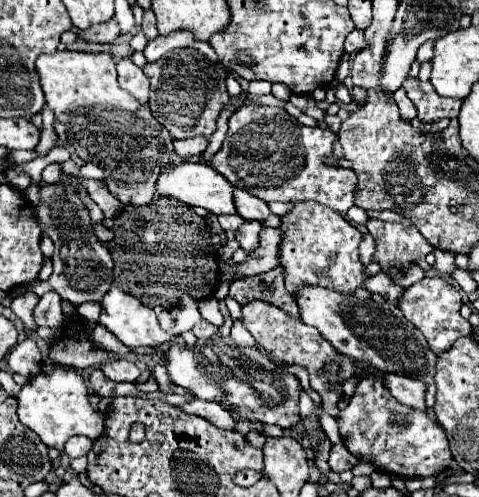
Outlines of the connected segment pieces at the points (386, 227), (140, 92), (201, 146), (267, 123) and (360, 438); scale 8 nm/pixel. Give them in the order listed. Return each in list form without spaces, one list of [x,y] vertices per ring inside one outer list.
[[[368,220],[366,222],[366,228],[368,232],[374,236],[376,240],[376,254],[372,256],[374,262],[378,262],[382,266],[382,272],[386,272],[388,276],[392,276],[392,280],[396,280],[400,286],[408,288],[416,282],[420,282],[426,274],[424,270],[418,266],[418,258],[420,256],[426,256],[434,250],[432,244],[428,244],[424,240],[424,236],[416,230],[416,228],[404,228],[400,224],[394,224],[394,222],[382,222],[382,220]]]
[[[130,58],[118,62],[118,82],[120,82],[120,88],[130,92],[134,98],[138,98],[140,104],[148,106],[150,80]]]
[[[196,136],[188,140],[174,140],[174,152],[178,156],[200,156],[208,146],[208,138]]]
[[[244,96],[244,102],[228,120],[228,134],[224,138],[222,148],[214,154],[210,160],[210,166],[218,170],[234,188],[246,190],[252,196],[264,200],[264,202],[302,202],[302,200],[314,200],[318,204],[324,204],[340,214],[346,214],[346,210],[354,204],[354,186],[356,186],[356,174],[350,168],[340,166],[328,166],[326,158],[332,154],[334,142],[338,142],[338,136],[332,130],[324,128],[308,128],[300,124],[296,118],[292,118],[284,108],[276,106],[258,106],[250,102],[248,96]]]
[[[374,376],[358,382],[350,404],[338,416],[338,426],[344,446],[352,454],[370,460],[380,470],[394,472],[404,478],[440,474],[452,460],[444,428],[428,418],[428,414],[396,402],[396,398],[388,394],[384,382]]]

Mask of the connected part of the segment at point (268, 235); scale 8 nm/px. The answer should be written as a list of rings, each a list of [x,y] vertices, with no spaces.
[[[262,228],[260,232],[260,246],[242,266],[244,276],[254,276],[268,272],[270,268],[278,266],[280,262],[280,228]]]

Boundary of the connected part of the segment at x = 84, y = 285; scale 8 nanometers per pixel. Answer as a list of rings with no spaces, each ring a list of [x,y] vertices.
[[[68,174],[70,182],[64,182],[60,180],[58,184],[44,184],[40,186],[38,194],[40,194],[40,204],[34,208],[34,216],[36,216],[36,222],[38,226],[42,228],[42,234],[48,236],[52,242],[54,242],[54,256],[52,256],[52,262],[54,262],[54,272],[52,276],[44,282],[44,290],[56,290],[60,294],[60,298],[64,300],[70,300],[72,304],[82,304],[82,302],[88,302],[88,300],[102,300],[104,294],[110,290],[112,282],[114,282],[114,274],[112,274],[112,268],[114,268],[114,262],[112,262],[112,256],[106,248],[104,242],[100,242],[94,234],[94,228],[92,228],[92,220],[90,220],[90,212],[88,208],[84,206],[76,186],[80,182],[80,178]]]

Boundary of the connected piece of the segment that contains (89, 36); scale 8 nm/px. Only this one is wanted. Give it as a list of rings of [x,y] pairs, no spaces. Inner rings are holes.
[[[110,20],[110,22],[104,22],[104,24],[98,24],[98,26],[92,26],[88,30],[76,30],[74,26],[70,28],[78,38],[86,40],[86,42],[94,42],[94,44],[114,44],[114,40],[118,38],[118,24],[116,20]]]

